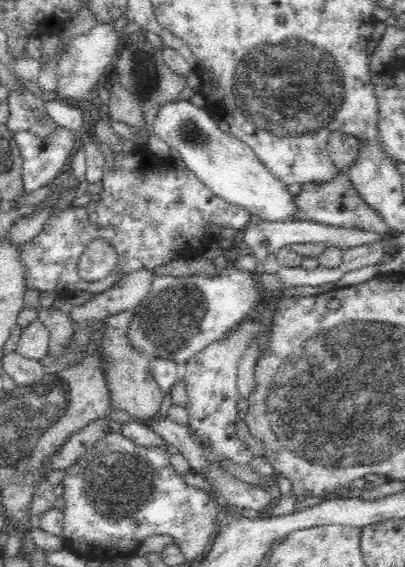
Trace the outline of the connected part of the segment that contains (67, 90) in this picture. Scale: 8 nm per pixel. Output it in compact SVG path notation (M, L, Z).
M112 23L97 24L89 32L73 36L60 55L57 65L57 88L51 96L57 100L81 100L99 82L106 67L115 62L118 49L123 43Z

